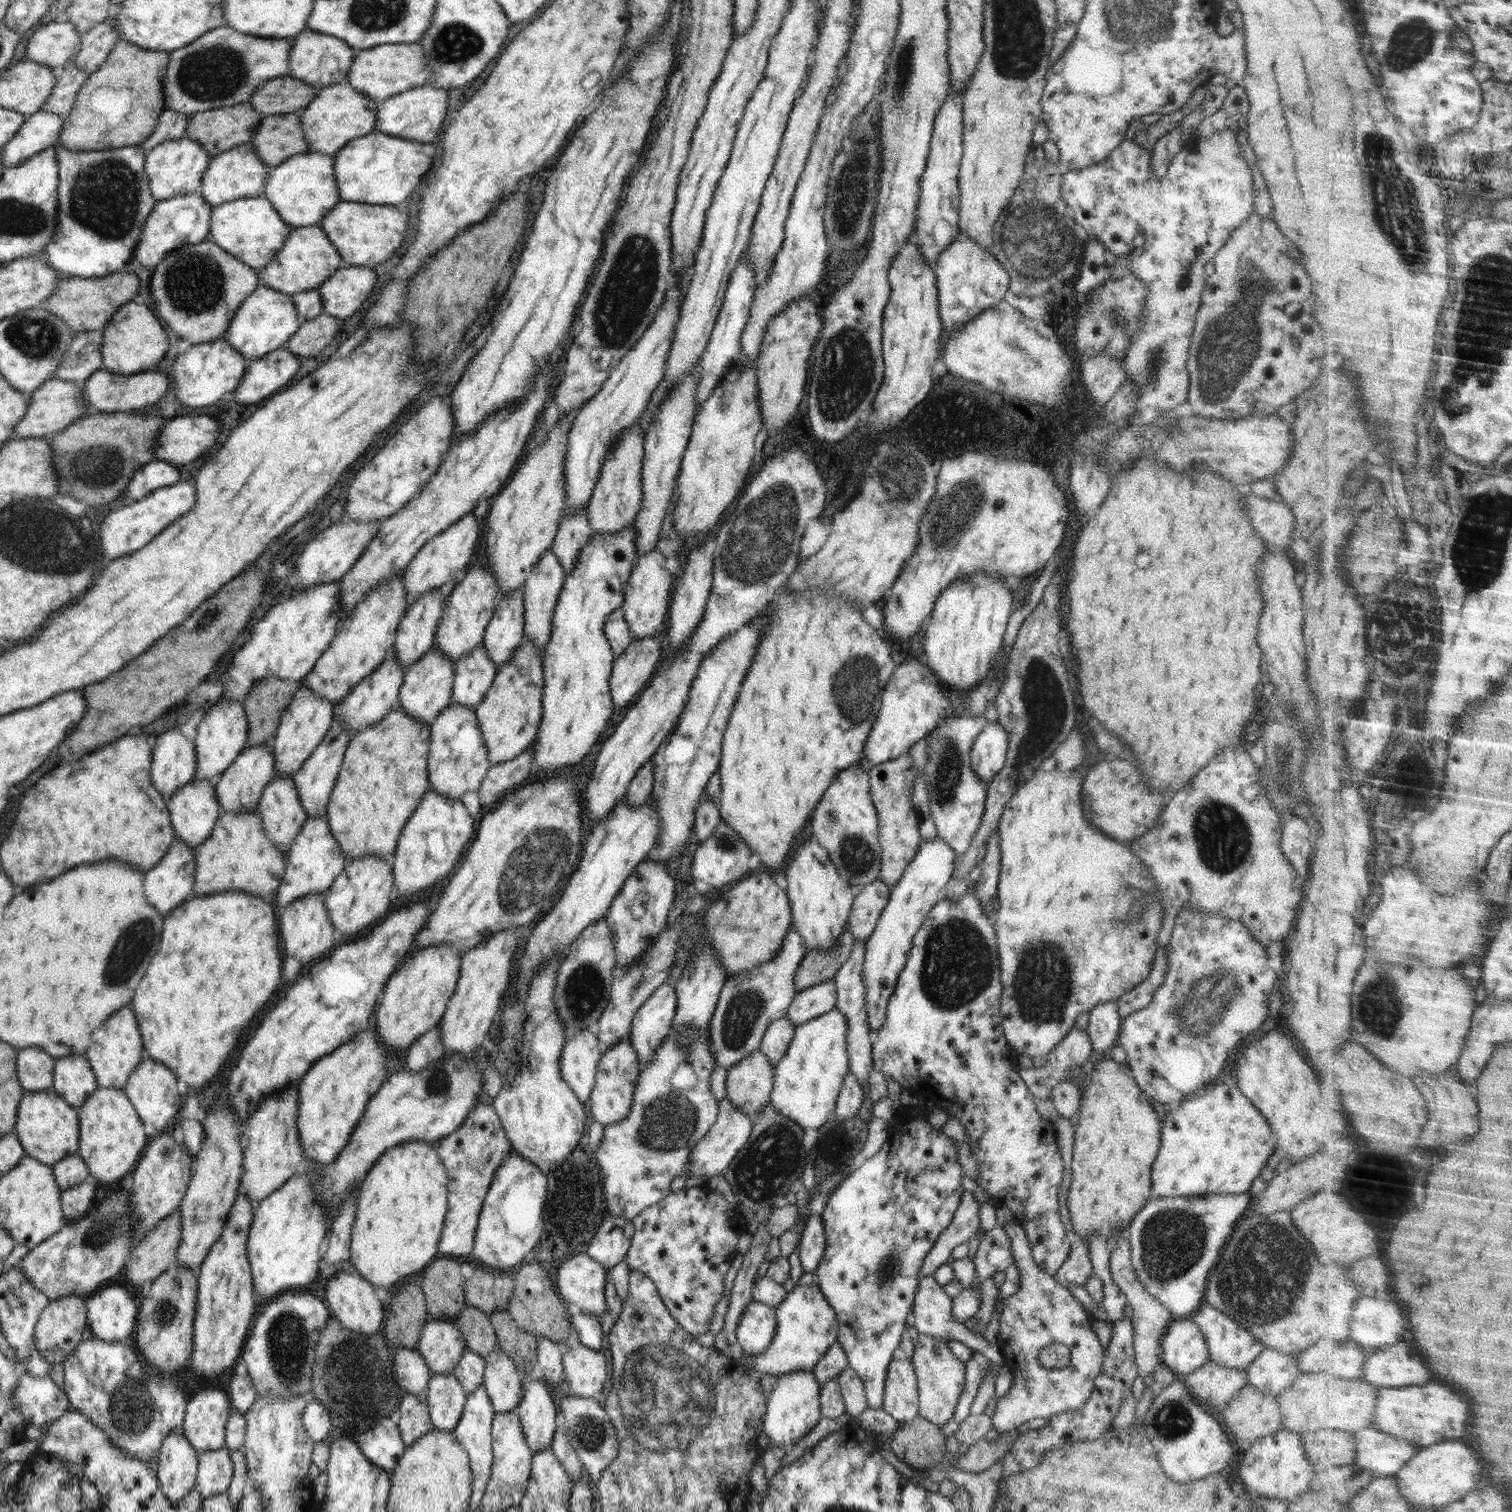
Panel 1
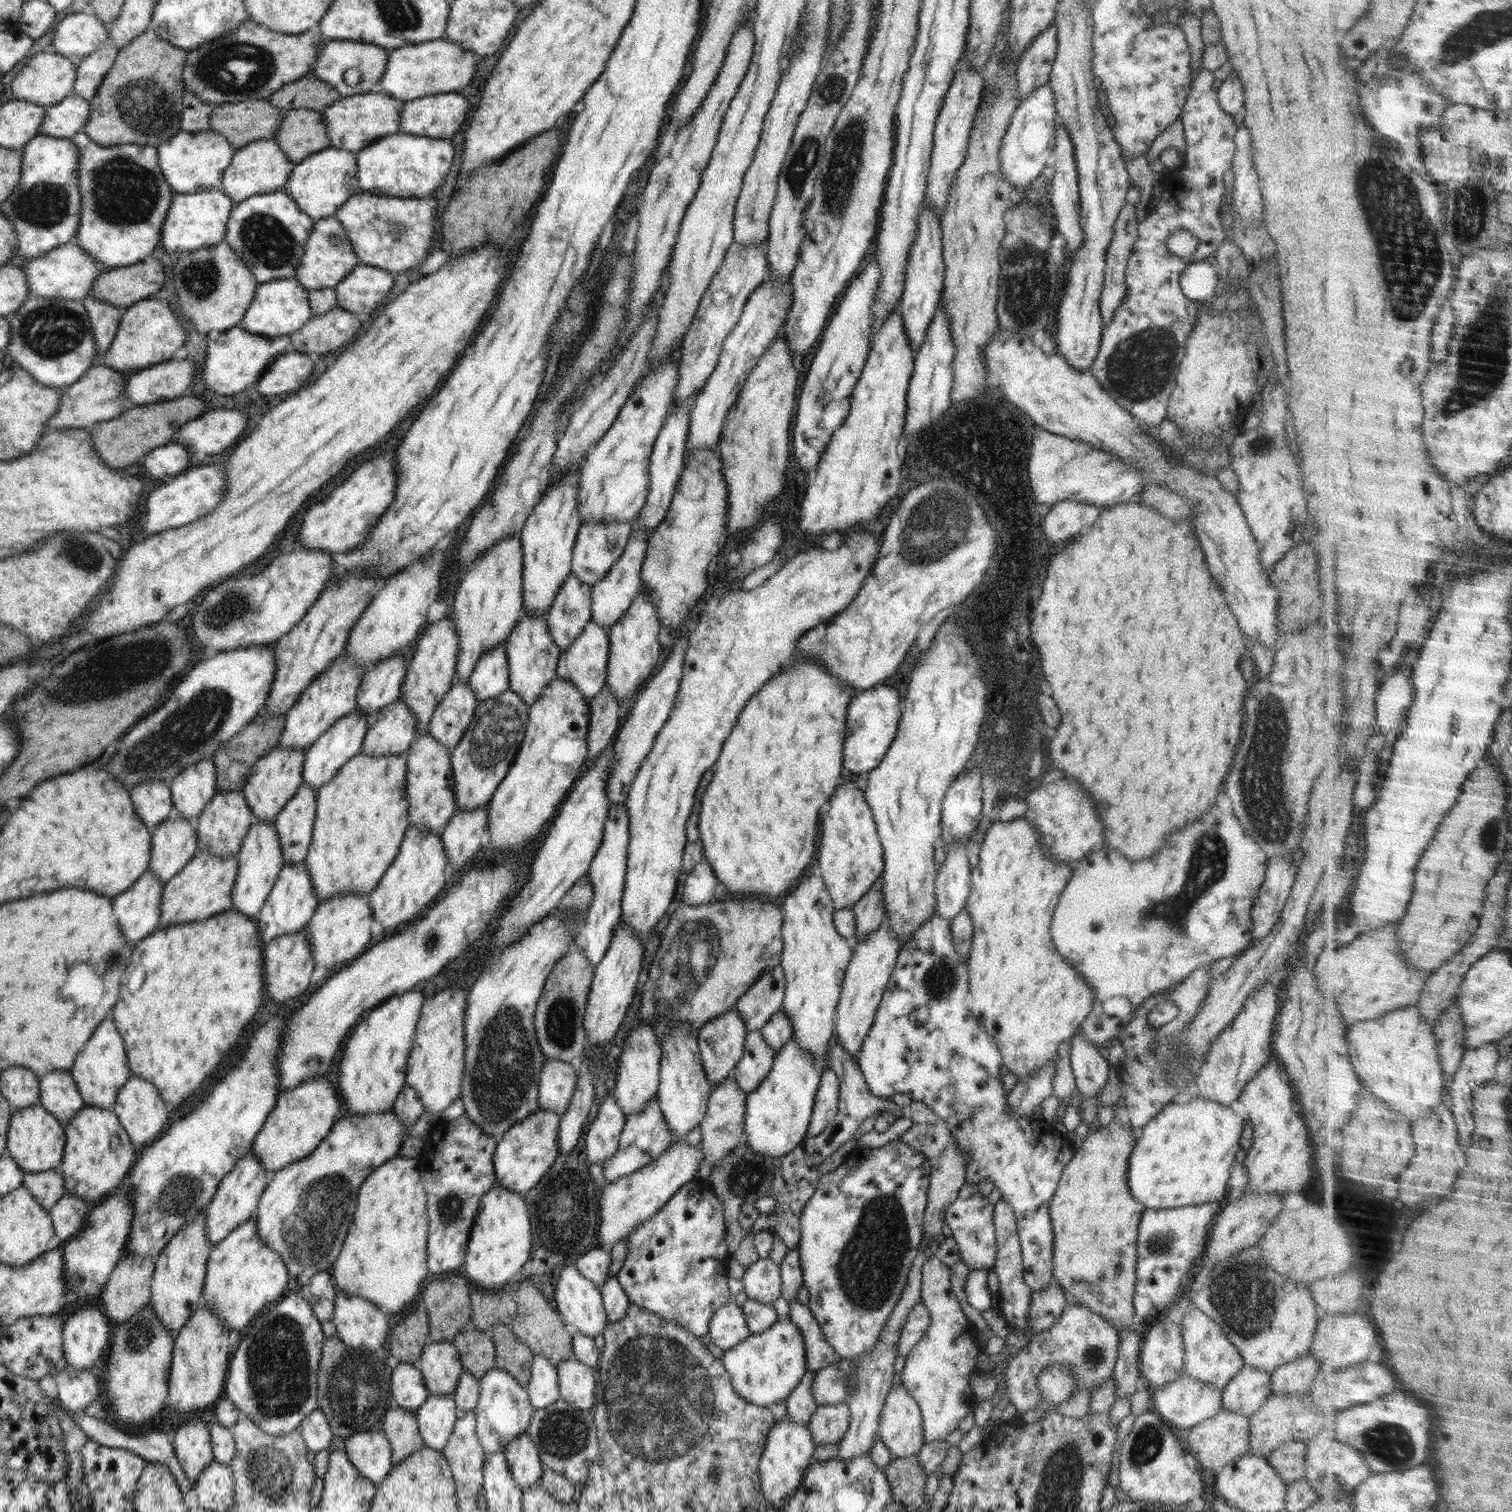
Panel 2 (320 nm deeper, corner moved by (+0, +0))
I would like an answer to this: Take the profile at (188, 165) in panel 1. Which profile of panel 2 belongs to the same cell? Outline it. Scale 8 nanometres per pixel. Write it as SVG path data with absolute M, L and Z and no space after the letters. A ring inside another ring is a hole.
M211 128L196 132L180 129L156 148L159 156L158 164L166 182L173 188L174 193L183 195L220 188L222 175L230 166L235 153L229 140L226 140L222 133L217 133Z

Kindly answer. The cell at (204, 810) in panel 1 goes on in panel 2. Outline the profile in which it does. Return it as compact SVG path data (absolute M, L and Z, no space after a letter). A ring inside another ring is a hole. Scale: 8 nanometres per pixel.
M175 816L152 830L149 867L162 882L170 880L198 853L198 833L195 820Z

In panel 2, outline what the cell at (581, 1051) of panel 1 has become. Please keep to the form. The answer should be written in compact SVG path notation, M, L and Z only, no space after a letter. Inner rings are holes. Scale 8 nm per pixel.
M547 1059L539 1076L538 1106L563 1115L568 1110L579 1077L577 1071L562 1060Z

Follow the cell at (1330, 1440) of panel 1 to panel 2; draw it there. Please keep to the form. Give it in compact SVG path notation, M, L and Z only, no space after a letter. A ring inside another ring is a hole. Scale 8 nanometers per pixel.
M1290 1440L1282 1443L1266 1457L1268 1464L1275 1468L1284 1482L1292 1482L1305 1476L1305 1454L1305 1441Z

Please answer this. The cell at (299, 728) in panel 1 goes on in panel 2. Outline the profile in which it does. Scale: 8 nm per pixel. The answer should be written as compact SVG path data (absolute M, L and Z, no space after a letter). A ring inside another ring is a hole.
M276 746L254 764L250 776L247 777L246 785L241 790L254 818L257 820L275 820L275 816L296 795L298 787L302 785L304 780L302 779L302 769L306 750L306 748Z

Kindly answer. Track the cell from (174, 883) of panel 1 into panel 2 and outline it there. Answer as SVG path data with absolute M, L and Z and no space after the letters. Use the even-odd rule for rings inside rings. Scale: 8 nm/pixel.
M147 870L130 888L113 897L115 918L129 942L137 943L158 928L164 885L165 882Z

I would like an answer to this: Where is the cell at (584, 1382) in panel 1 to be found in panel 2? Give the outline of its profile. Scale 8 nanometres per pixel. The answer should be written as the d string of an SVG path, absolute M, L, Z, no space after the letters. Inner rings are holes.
M573 1357L560 1361L556 1365L556 1370L561 1399L570 1405L574 1405L574 1408L578 1410L589 1410L595 1404L597 1397L598 1376L595 1375L596 1372L593 1371L593 1367L586 1366Z

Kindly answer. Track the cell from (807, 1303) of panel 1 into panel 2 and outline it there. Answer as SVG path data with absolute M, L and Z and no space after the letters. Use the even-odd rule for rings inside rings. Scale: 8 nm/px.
M790 1318L776 1320L768 1330L748 1336L736 1347L724 1351L721 1361L738 1396L746 1403L762 1407L785 1401L807 1371L804 1337Z

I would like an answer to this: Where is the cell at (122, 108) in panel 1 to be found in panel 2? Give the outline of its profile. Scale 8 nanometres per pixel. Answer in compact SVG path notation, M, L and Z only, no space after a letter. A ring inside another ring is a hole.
M154 29L145 30L119 50L112 68L106 73L98 92L89 102L90 116L82 130L100 146L142 144L156 147L174 136L181 128L182 100L185 91L183 70L187 51L162 40Z

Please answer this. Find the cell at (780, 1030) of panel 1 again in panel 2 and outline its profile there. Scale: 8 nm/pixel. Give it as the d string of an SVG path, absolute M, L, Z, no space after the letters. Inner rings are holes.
M759 1030L747 1032L744 1052L731 1074L745 1092L753 1091L772 1068L776 1051L770 1048Z

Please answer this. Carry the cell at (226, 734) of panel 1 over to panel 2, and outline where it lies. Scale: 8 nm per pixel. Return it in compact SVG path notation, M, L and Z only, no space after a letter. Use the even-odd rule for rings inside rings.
M205 758L189 764L169 786L174 815L195 820L217 794L218 778L213 759Z

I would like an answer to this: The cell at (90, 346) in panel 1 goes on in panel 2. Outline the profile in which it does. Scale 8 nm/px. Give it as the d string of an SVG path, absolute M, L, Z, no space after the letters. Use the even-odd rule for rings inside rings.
M90 295L82 298L79 303L86 309L93 330L94 342L97 344L93 365L100 365L103 362L102 356L108 352L107 348L110 348L110 343L114 340L123 313L118 308L102 300L96 300Z

